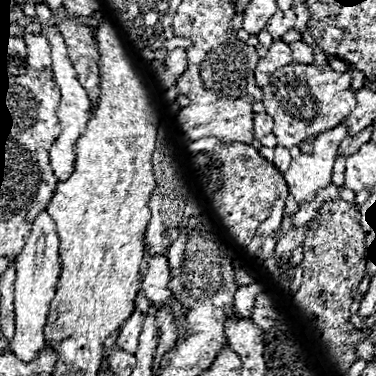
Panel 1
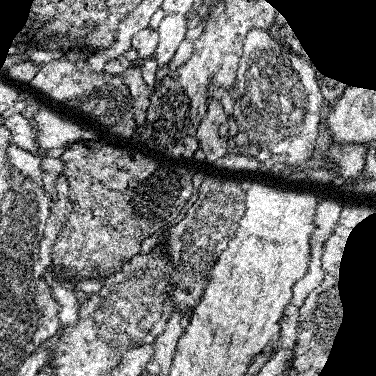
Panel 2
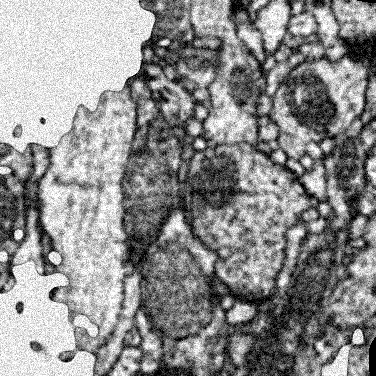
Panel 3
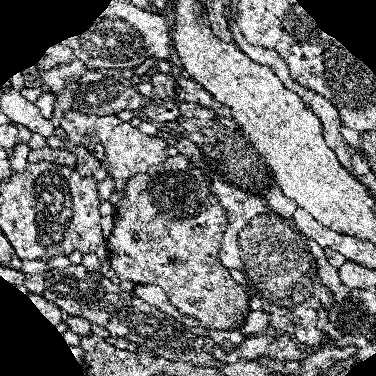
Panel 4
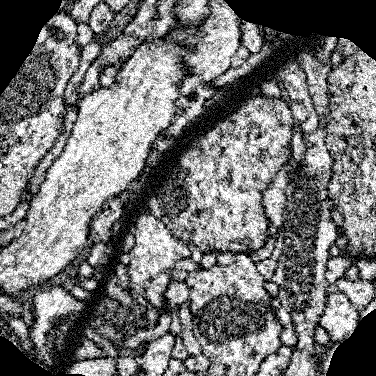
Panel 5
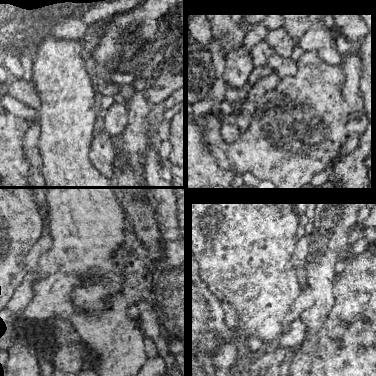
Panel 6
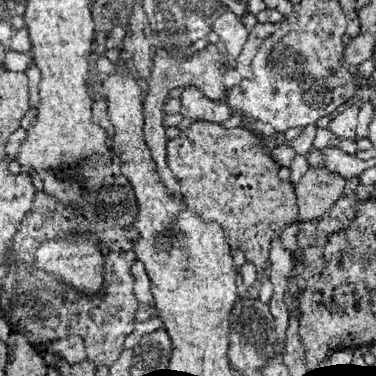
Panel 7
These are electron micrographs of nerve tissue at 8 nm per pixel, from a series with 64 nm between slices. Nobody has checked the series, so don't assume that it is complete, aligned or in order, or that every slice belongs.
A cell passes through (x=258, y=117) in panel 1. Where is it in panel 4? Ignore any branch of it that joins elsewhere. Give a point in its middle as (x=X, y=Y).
(x=107, y=184)

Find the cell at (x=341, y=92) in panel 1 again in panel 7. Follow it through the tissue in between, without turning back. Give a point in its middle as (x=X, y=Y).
(x=297, y=77)

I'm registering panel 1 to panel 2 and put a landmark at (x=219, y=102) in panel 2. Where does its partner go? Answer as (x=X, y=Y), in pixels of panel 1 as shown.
(x=181, y=46)

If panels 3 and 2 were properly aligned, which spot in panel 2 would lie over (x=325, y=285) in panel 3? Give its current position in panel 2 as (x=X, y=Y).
(x=7, y=225)

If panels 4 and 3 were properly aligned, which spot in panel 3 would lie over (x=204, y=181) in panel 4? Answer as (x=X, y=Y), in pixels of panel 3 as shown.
(x=191, y=186)

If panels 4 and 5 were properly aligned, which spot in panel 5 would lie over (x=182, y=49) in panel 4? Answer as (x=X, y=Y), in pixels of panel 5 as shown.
(x=53, y=263)

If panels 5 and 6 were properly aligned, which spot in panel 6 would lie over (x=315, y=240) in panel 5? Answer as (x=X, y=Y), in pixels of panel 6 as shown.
(x=333, y=236)

